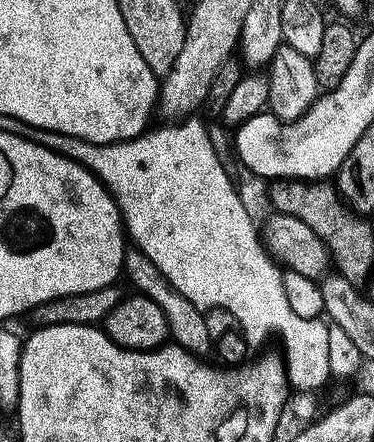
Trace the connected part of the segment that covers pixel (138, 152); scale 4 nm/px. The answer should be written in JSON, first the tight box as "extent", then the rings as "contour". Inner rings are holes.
{"extent":[17,115,332,394],"contour":[[[191,115],[173,123],[169,129],[159,129],[135,138],[134,141],[114,141],[112,145],[95,145],[91,141],[77,141],[69,135],[31,127],[31,133],[18,133],[17,139],[29,139],[57,155],[65,155],[85,166],[102,181],[115,197],[123,223],[134,248],[143,253],[161,271],[161,275],[189,303],[204,311],[224,309],[233,315],[247,344],[263,345],[271,336],[283,340],[287,352],[287,380],[292,390],[318,394],[332,380],[329,365],[328,322],[320,319],[301,319],[293,307],[289,307],[289,295],[285,291],[284,270],[273,260],[261,240],[260,230],[255,230],[251,213],[243,206],[215,145],[211,133],[203,126],[202,116]]]}

